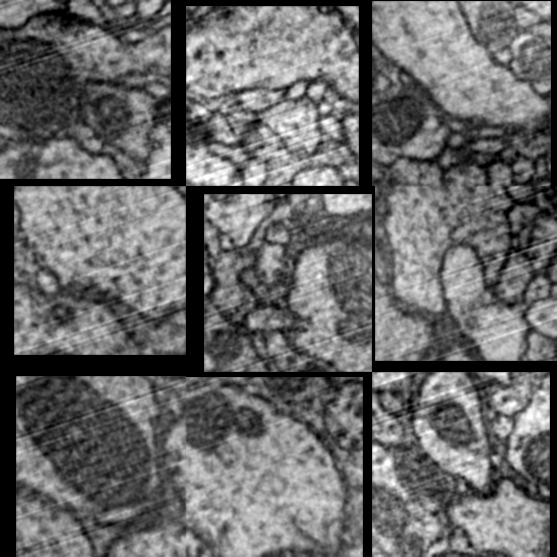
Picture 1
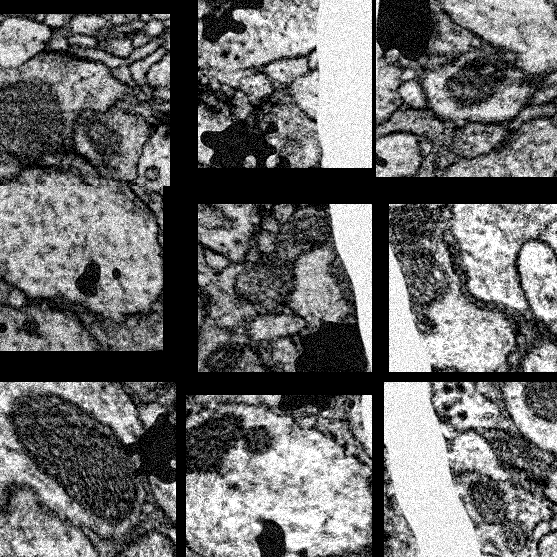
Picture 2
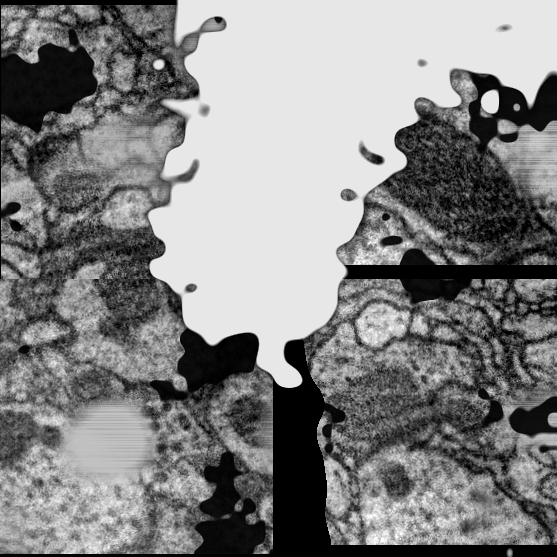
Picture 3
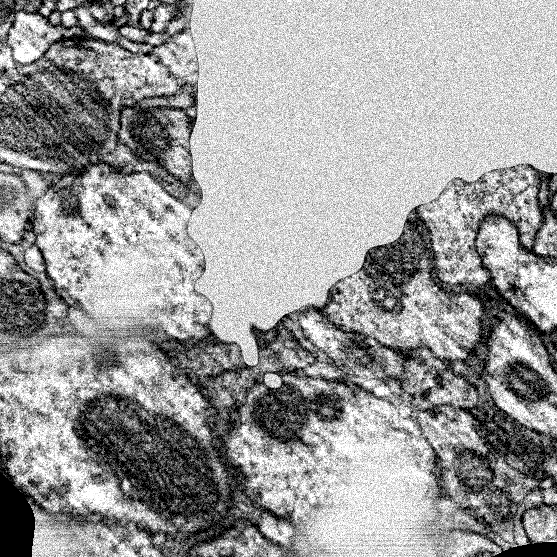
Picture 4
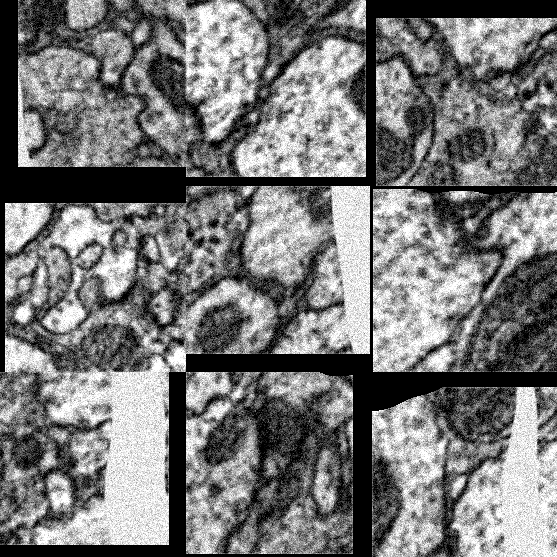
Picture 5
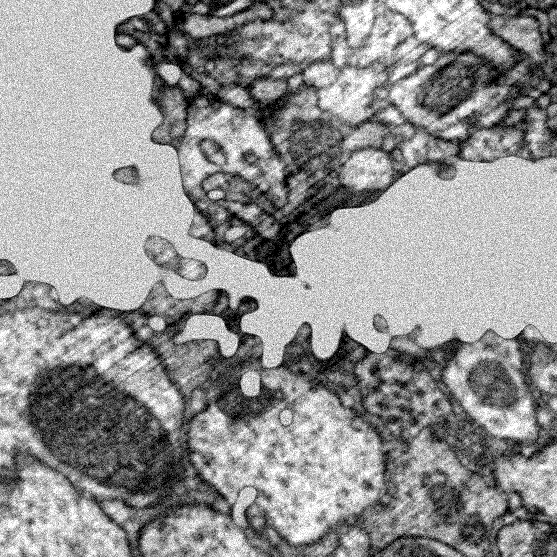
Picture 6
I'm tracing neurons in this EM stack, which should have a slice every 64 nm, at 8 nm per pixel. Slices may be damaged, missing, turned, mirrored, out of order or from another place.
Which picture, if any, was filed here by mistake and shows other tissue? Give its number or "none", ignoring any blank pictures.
none

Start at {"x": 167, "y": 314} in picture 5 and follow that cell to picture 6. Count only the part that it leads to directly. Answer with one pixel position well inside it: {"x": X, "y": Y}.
{"x": 265, "y": 91}

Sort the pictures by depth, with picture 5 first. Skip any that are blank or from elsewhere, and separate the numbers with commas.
5, 6, 3, 2, 1, 4

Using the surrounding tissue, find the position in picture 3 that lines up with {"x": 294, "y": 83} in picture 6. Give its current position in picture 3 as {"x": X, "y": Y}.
{"x": 58, "y": 123}

